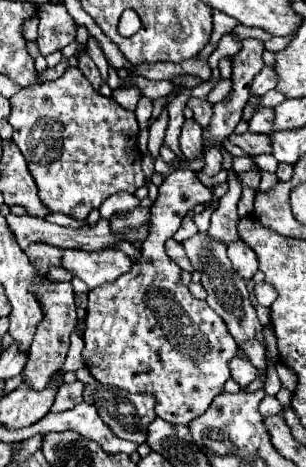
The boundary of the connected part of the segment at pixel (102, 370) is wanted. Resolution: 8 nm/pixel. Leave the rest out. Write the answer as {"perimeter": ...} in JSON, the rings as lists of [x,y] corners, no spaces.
{"perimeter":[[[182,168],[170,174],[158,192],[158,198],[150,208],[150,234],[142,246],[142,258],[132,264],[130,272],[122,274],[114,282],[108,282],[106,286],[90,290],[88,294],[82,358],[98,382],[112,384],[136,394],[150,394],[156,398],[156,414],[160,418],[170,424],[188,424],[208,410],[214,396],[224,392],[224,384],[230,378],[228,362],[238,354],[238,344],[230,336],[222,318],[214,314],[206,300],[196,300],[182,284],[182,268],[164,250],[164,242],[174,236],[182,224],[182,218],[196,204],[208,204],[212,200],[212,190],[198,182],[196,172]]]}

